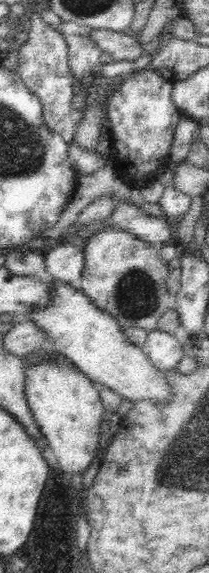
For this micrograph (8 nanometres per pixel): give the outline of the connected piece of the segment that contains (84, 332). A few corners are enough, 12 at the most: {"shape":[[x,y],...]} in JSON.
{"shape":[[81,290],[26,316],[124,401],[168,404],[163,371]]}

